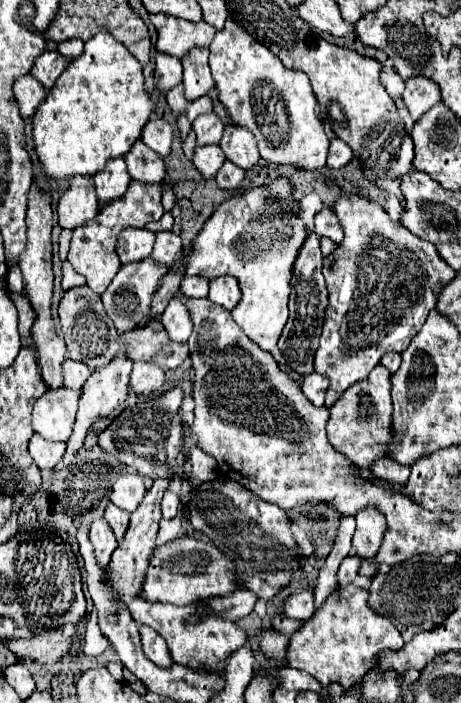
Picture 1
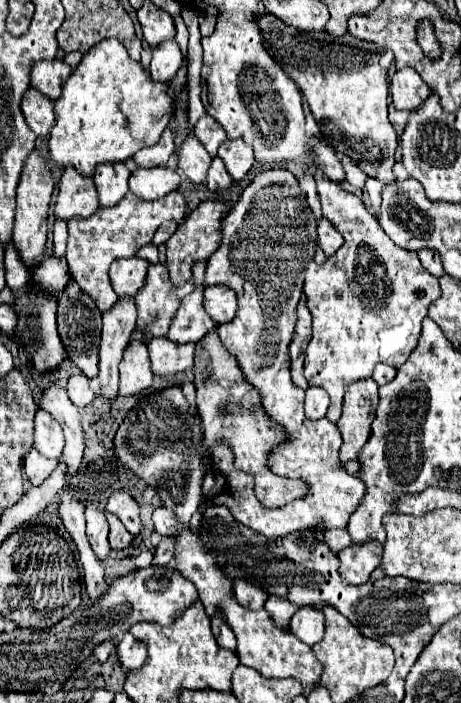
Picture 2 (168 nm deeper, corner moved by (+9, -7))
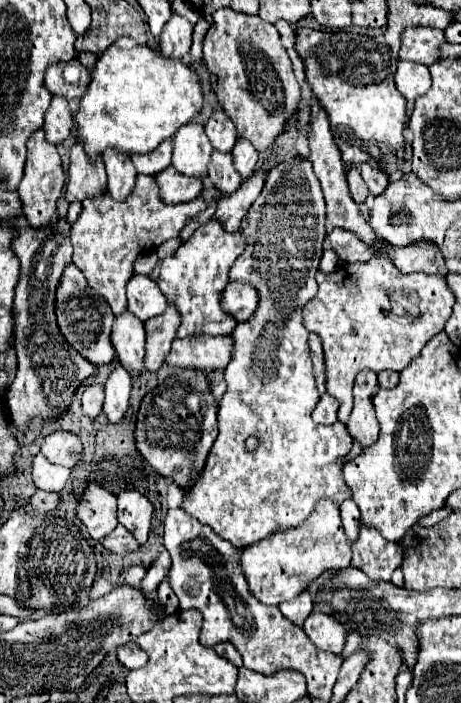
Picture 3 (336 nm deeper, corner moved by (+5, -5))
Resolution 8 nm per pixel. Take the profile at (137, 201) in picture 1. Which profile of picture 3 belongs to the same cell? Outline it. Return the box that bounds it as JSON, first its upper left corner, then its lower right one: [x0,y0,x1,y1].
[71,174,207,317]

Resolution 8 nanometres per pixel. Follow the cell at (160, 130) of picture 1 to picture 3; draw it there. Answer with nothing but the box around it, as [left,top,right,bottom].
[131,139,173,175]

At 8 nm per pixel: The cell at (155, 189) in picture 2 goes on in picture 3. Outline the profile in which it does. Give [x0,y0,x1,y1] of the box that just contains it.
[155,167,203,205]

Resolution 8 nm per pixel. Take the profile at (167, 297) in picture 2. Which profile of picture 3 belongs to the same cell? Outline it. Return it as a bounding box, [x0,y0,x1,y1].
[145,303,179,371]

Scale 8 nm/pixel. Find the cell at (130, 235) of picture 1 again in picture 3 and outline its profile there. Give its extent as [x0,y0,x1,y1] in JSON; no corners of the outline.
[127,275,167,321]

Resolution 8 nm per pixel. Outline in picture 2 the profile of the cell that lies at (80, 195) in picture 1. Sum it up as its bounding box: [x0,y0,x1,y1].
[55,167,99,221]

